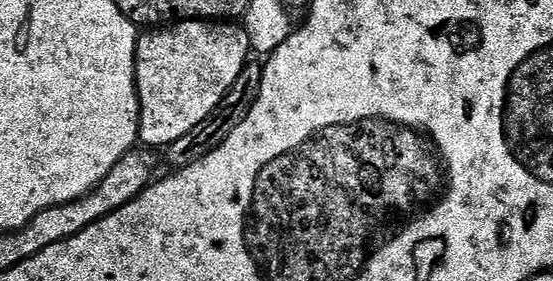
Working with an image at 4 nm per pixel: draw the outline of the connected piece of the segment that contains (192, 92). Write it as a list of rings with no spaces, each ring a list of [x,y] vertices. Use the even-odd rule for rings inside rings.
[[[191,20],[167,24],[161,28],[147,29],[138,39],[136,60],[134,61],[134,78],[138,82],[138,136],[141,145],[146,148],[159,148],[158,146],[168,148],[173,142],[180,140],[180,136],[188,136],[188,132],[192,132],[192,128],[196,128],[196,124],[204,121],[224,100],[224,96],[230,91],[232,84],[236,84],[236,78],[240,76],[240,72],[246,66],[251,54],[250,41],[245,29],[241,25],[231,24],[226,20]]]

